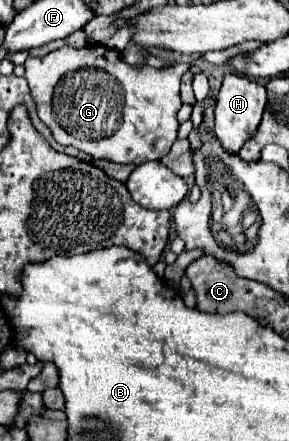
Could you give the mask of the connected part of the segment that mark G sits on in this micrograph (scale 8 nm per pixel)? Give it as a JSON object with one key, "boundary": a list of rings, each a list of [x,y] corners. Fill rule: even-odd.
{"boundary":[[[88,43],[86,47],[60,47],[44,57],[30,57],[24,63],[30,93],[38,107],[40,121],[52,131],[54,139],[62,145],[72,145],[94,159],[106,159],[112,163],[146,163],[162,159],[178,135],[176,113],[182,107],[180,79],[188,69],[178,63],[168,69],[154,69],[148,65],[132,67],[122,61],[120,53],[100,43]]]}

